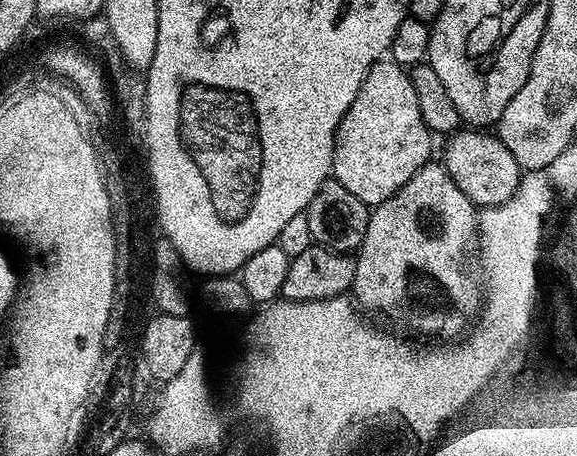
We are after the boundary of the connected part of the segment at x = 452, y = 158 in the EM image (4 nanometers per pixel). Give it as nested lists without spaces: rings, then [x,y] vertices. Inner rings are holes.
[[[462,127],[458,132],[445,138],[446,150],[440,156],[452,181],[475,207],[503,205],[512,199],[522,181],[523,169],[512,159],[512,151],[504,147],[504,143],[493,132],[479,131],[474,127]]]

